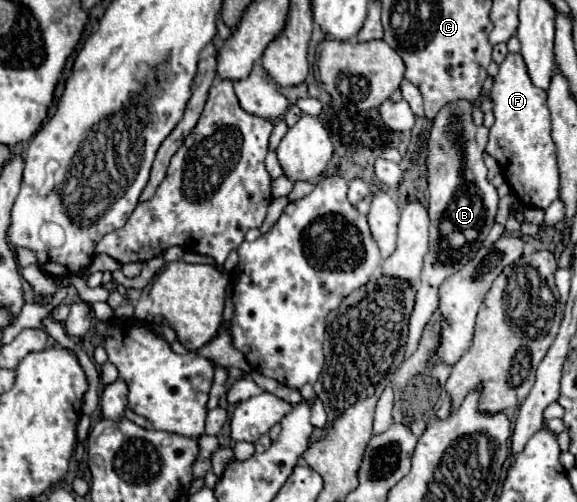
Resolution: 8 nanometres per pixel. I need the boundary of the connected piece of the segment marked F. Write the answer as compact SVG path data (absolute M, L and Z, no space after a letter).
M508 53L500 63L500 71L494 77L490 101L494 105L494 125L490 127L486 153L494 157L506 171L506 183L524 207L548 209L550 203L560 195L558 153L550 137L546 91L532 83L520 53Z

